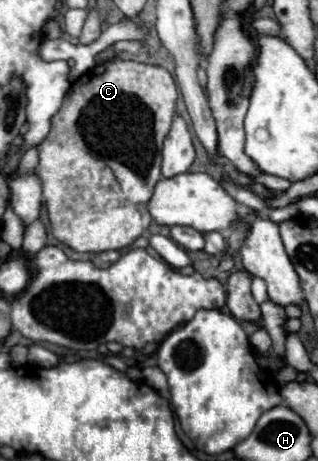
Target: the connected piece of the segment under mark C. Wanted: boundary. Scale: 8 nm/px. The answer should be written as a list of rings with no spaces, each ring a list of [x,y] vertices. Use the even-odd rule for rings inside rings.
[[[113,57],[111,61],[105,61],[101,65],[95,65],[91,71],[87,71],[85,75],[81,75],[71,89],[67,91],[61,109],[57,111],[57,115],[53,115],[51,119],[51,131],[45,137],[45,141],[41,141],[37,145],[39,149],[39,163],[35,167],[35,175],[41,179],[43,185],[43,199],[49,211],[49,223],[51,223],[51,233],[57,241],[65,243],[67,247],[79,251],[79,253],[101,253],[101,251],[109,251],[109,249],[123,249],[129,243],[133,243],[137,237],[141,237],[141,233],[151,225],[151,217],[147,211],[147,201],[153,195],[153,189],[157,185],[157,181],[161,179],[161,145],[165,135],[169,133],[171,127],[171,119],[175,115],[175,101],[177,101],[177,87],[175,81],[171,77],[171,73],[159,65],[147,65],[147,63],[137,63],[137,61],[123,61],[119,57]]]

